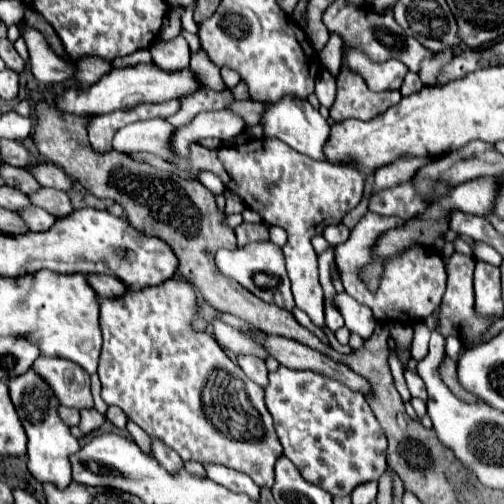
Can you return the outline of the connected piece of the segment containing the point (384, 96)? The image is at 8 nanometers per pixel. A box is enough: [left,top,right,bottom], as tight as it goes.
[330,70,398,122]

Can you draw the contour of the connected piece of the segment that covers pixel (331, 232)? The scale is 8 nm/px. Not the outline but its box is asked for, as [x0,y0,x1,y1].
[322,224,350,246]

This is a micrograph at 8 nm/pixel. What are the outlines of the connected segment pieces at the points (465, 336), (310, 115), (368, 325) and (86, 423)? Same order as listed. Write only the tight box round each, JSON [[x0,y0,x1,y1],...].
[[438,254,494,344],[260,96,330,160],[332,292,374,338],[80,408,106,434]]

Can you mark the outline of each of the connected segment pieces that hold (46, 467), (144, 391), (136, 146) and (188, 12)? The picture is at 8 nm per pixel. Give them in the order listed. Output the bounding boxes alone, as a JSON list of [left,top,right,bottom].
[[8,368,80,488],[98,278,282,488],[112,118,174,162],[181,6,198,34]]

